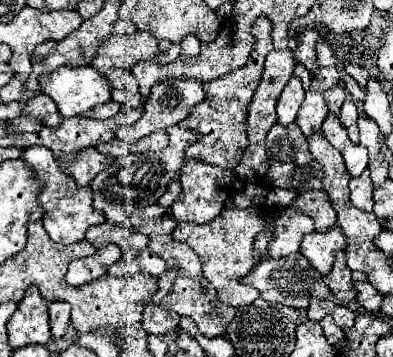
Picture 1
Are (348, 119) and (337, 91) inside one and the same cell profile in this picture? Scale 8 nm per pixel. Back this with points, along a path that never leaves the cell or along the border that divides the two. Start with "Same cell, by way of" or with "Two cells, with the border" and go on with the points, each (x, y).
Two cells, with the border (339, 117), (343, 102), (348, 97)

